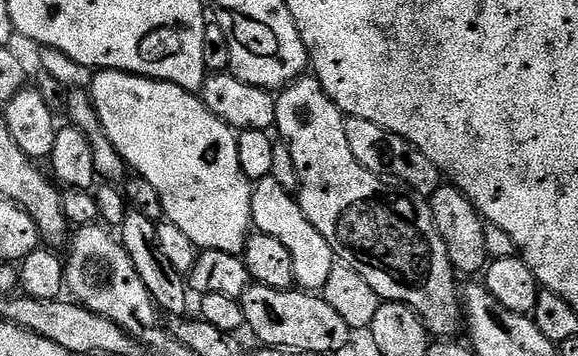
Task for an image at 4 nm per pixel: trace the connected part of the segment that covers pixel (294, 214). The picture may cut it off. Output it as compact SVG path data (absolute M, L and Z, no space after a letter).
M273 177L263 178L256 181L251 187L251 221L254 229L265 236L273 236L273 240L281 240L281 244L289 252L289 260L293 260L293 276L295 277L295 286L298 289L308 292L321 292L325 288L325 280L329 280L329 271L332 270L336 256L333 248L329 248L329 240L309 224L309 216L299 206L299 199L294 193L281 184Z

